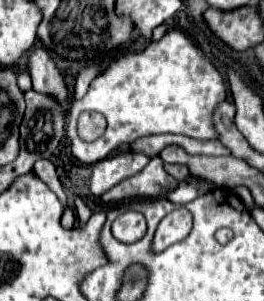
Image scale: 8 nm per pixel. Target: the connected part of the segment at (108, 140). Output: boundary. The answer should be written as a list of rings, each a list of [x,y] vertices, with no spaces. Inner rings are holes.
[[[167,31],[167,35],[151,43],[147,49],[137,52],[126,52],[115,59],[109,69],[93,79],[87,95],[81,101],[73,101],[69,109],[69,125],[67,125],[67,141],[71,145],[73,155],[81,163],[97,163],[105,157],[109,157],[115,149],[119,149],[125,143],[133,143],[137,137],[143,135],[155,135],[155,133],[181,133],[195,139],[217,139],[217,133],[213,131],[211,113],[217,103],[225,99],[225,85],[219,71],[211,65],[211,61],[187,39],[181,31]],[[83,111],[99,111],[107,119],[107,131],[103,137],[99,137],[93,143],[85,143],[77,135],[77,117]]]

